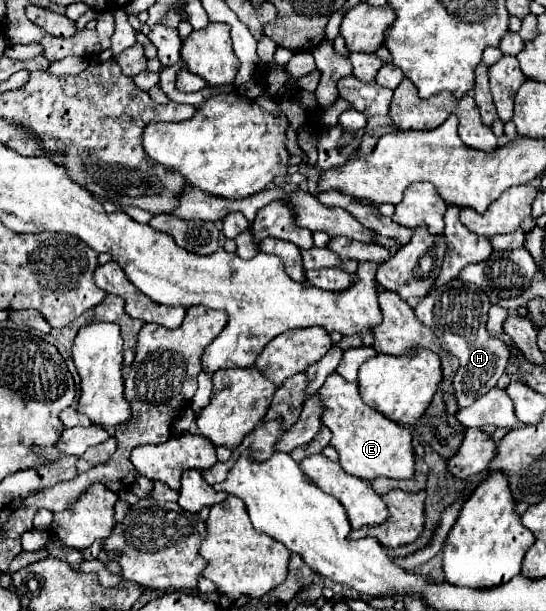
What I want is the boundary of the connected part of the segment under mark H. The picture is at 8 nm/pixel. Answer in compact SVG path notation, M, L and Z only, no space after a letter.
M453 279L437 289L433 289L423 301L415 307L415 317L433 329L443 349L447 347L451 355L459 359L459 371L455 371L451 383L453 383L453 395L459 409L471 407L477 397L485 395L491 387L497 385L497 379L503 375L509 349L501 339L495 339L487 333L487 311L489 311L489 299L487 295L475 287L475 285L463 285L463 281Z

